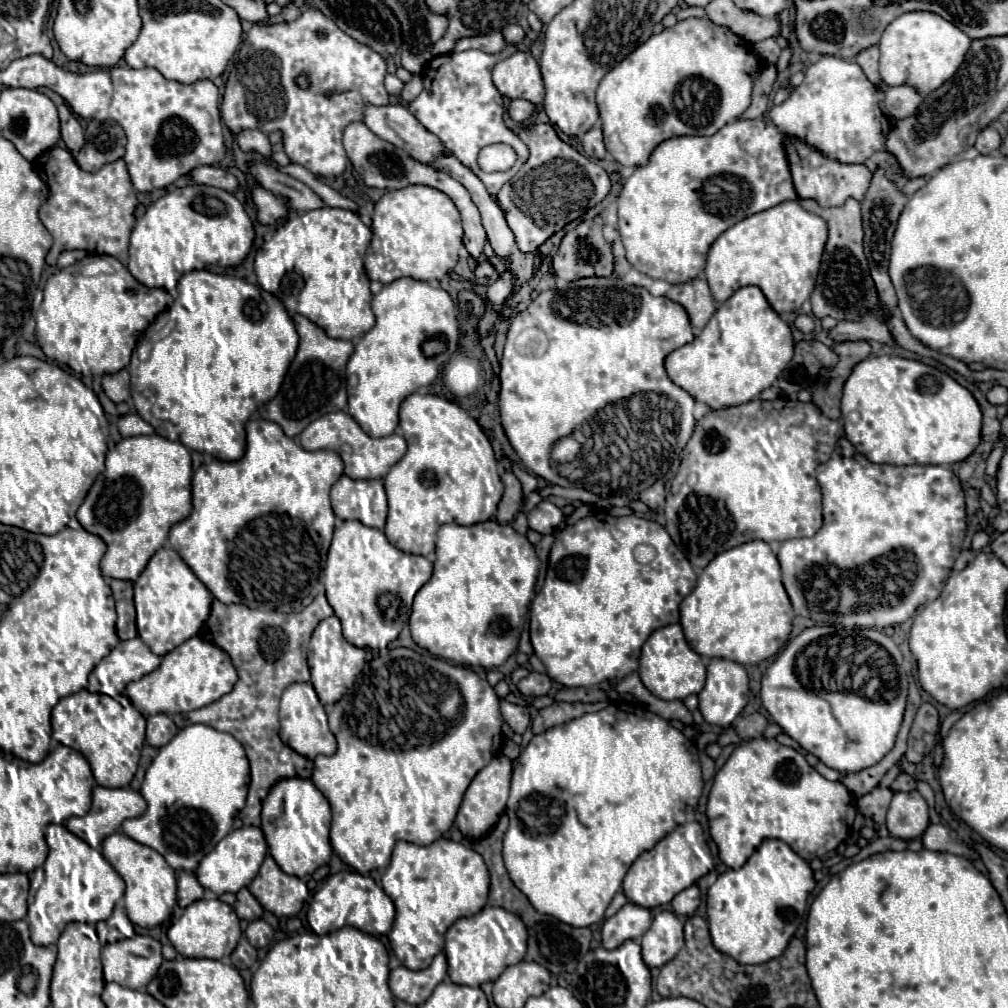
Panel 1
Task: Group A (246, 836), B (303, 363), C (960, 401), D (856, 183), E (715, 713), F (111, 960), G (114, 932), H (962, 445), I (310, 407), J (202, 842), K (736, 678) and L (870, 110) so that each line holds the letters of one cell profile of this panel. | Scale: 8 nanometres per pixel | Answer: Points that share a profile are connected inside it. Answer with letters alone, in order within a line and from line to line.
A
B I
C H
D
E K
F
G
J
L

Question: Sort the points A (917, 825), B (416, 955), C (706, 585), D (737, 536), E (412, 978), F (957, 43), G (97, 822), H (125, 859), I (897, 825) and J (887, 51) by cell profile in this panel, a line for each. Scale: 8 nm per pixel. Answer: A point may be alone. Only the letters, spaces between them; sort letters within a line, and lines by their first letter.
A I
B
C
D
E
F J
G
H

